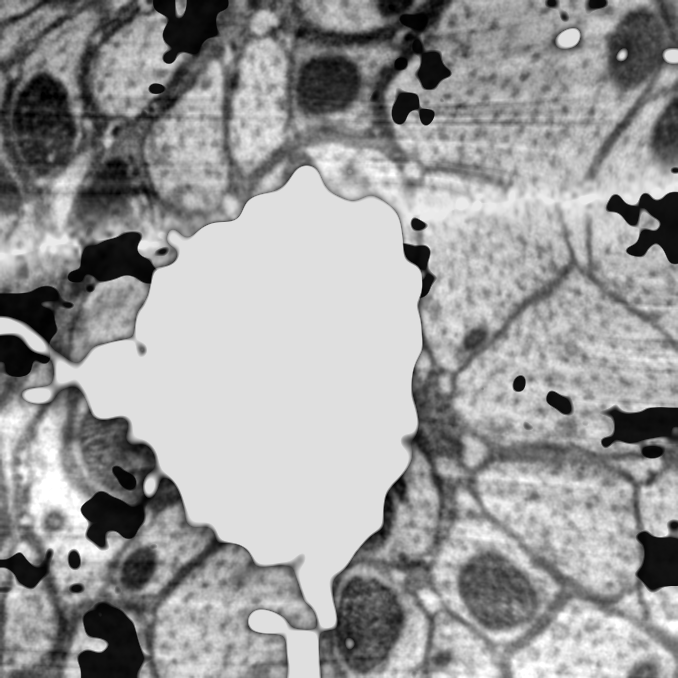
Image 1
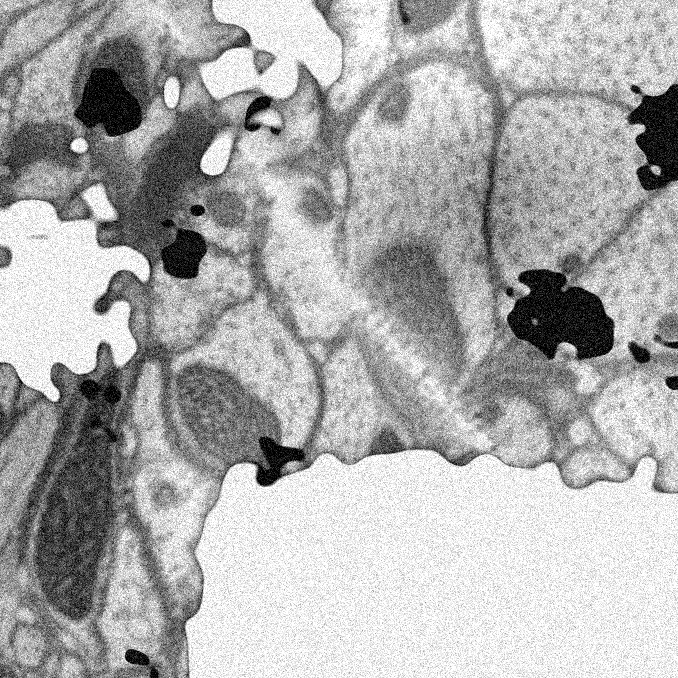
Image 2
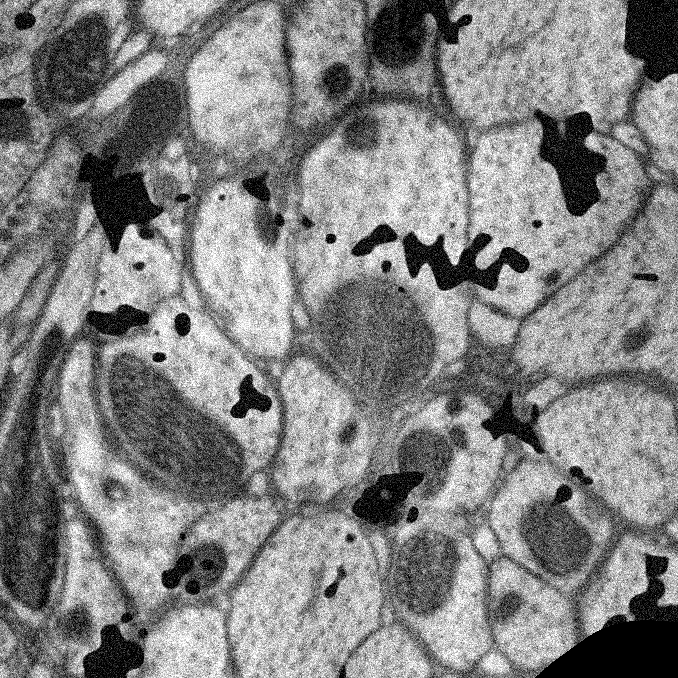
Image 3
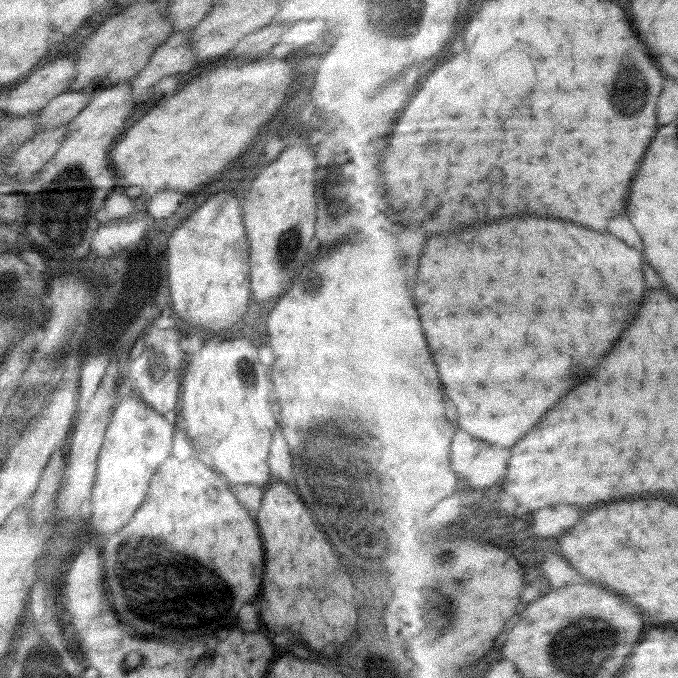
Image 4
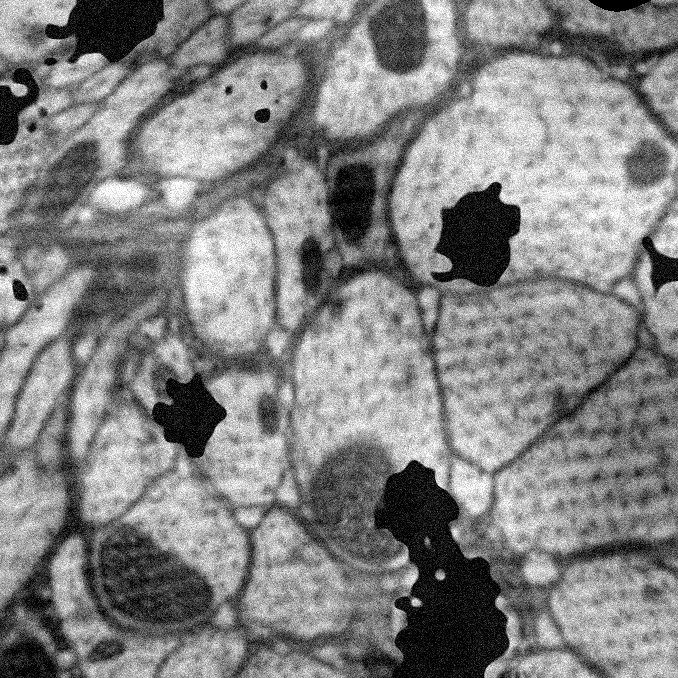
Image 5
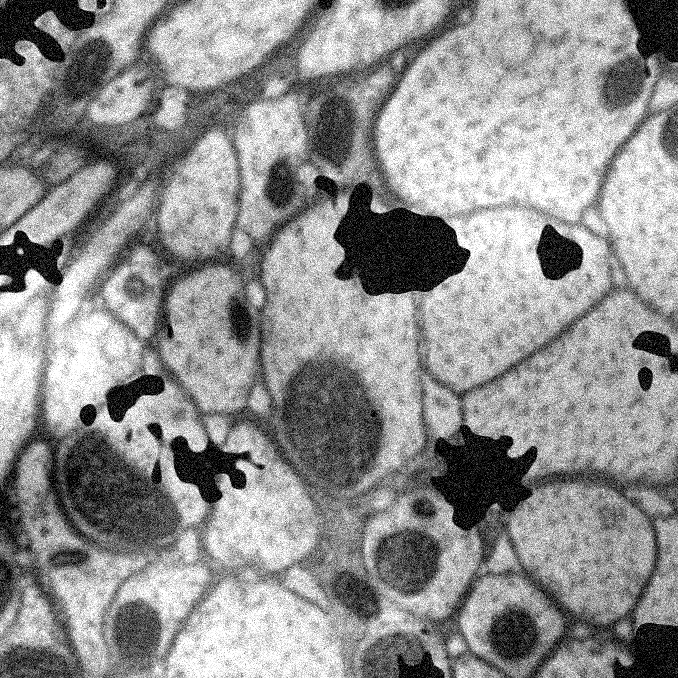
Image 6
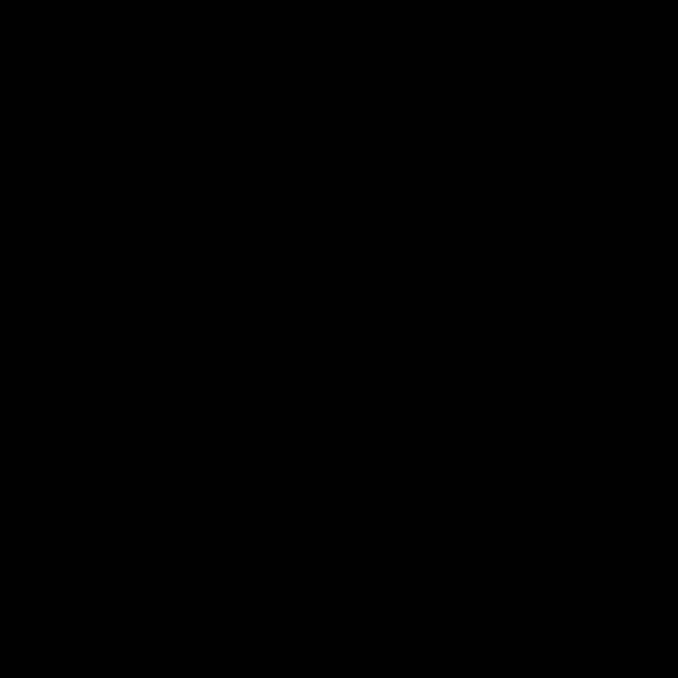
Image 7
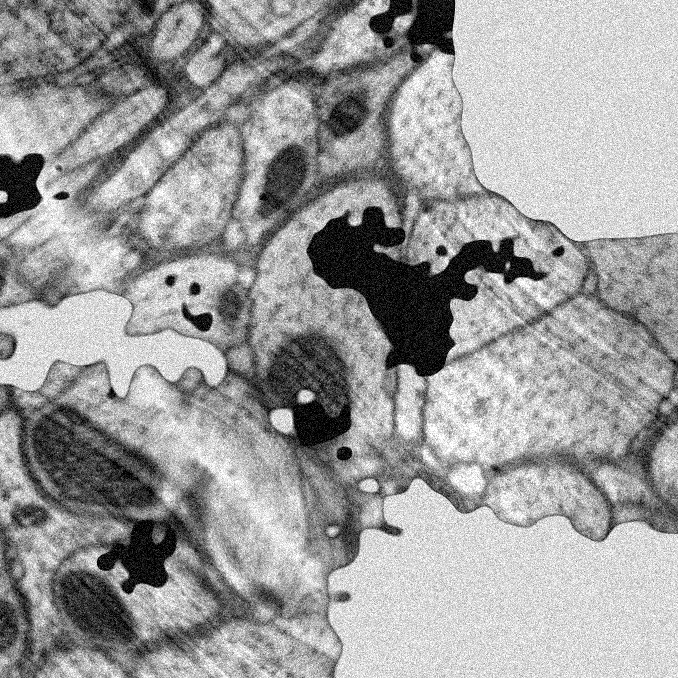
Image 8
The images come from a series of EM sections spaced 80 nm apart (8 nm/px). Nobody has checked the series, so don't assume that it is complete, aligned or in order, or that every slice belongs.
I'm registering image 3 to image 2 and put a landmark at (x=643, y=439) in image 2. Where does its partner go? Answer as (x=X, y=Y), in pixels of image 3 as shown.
(x=589, y=450)

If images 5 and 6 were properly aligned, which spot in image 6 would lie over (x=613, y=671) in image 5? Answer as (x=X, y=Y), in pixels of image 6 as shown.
(x=567, y=588)

